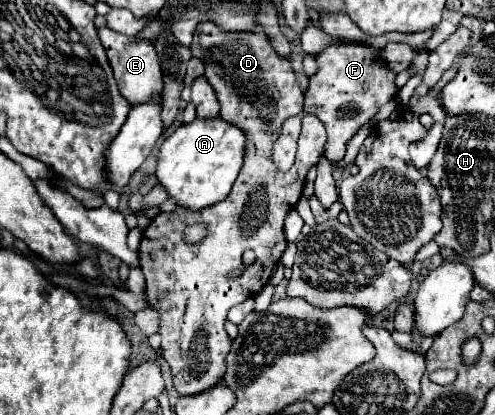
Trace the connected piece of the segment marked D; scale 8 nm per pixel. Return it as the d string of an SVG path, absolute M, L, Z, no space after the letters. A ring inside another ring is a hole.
M203 21L197 25L195 35L197 37L191 43L191 53L205 63L205 77L213 85L221 103L219 115L225 121L239 125L249 135L249 139L247 139L245 165L229 197L225 197L225 201L219 201L217 205L209 205L209 209L199 209L197 217L195 213L189 213L189 209L179 209L179 207L171 213L159 213L151 221L151 225L143 231L143 239L139 245L141 271L147 281L147 287L145 287L147 303L161 317L159 319L159 335L163 337L161 349L163 349L165 361L171 367L173 385L179 395L195 395L221 381L221 373L225 373L225 359L231 349L231 339L225 331L227 311L233 305L243 303L247 297L255 297L269 283L269 277L287 247L287 241L283 235L283 219L301 199L305 175L313 165L317 165L317 159L319 155L323 155L323 145L327 139L325 125L321 125L317 117L313 117L311 113L305 113L303 109L303 91L297 83L295 71L291 69L291 59L281 57L275 51L273 39L265 33L263 25L257 23L253 25L251 31L225 31L225 29L217 29L213 21ZM291 115L303 115L303 149L301 149L303 161L295 161L295 165L289 171L281 173L275 169L269 155L271 155L273 141L277 139L281 131L281 123L285 121L285 117L291 117ZM197 223L207 225L205 239L201 239L195 245L185 243L183 239L185 229ZM247 249L257 253L257 261L253 265L241 263L241 255ZM235 269L241 271L239 277L229 275Z

